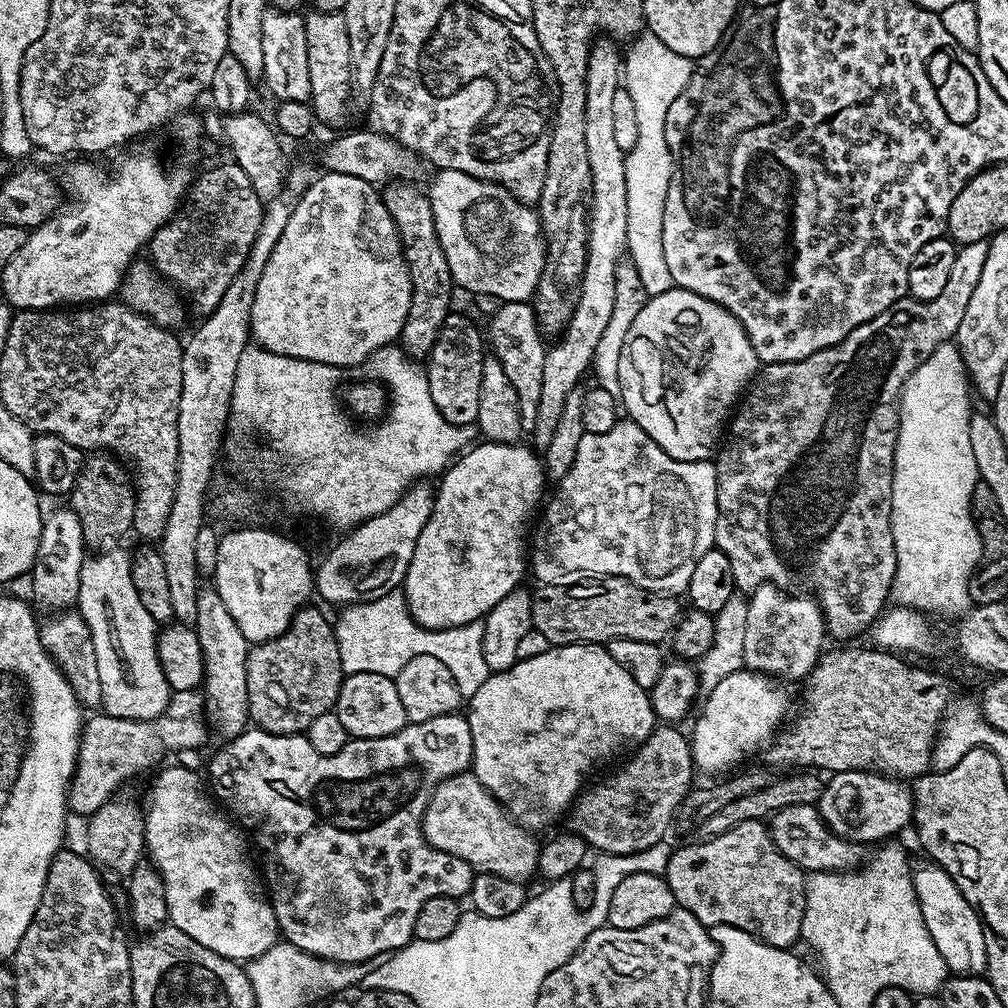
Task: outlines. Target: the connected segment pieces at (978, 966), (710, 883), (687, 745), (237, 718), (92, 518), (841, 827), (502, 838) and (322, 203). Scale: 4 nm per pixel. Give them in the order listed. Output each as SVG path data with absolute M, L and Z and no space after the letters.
M927 862L912 873L912 885L922 910L922 922L926 922L926 930L930 930L930 938L934 938L934 946L938 946L938 954L946 962L949 973L957 976L980 976L987 973L985 927L972 904L962 898L962 890L952 881L952 876L935 862Z
M751 820L734 826L728 832L697 841L697 844L684 844L680 849L677 847L664 871L663 877L667 880L677 905L694 914L694 918L698 918L698 922L702 922L709 930L723 924L734 926L770 946L791 949L792 943L801 939L806 876L802 869L790 862L790 858L780 853L778 846L774 846L769 825Z
M664 722L641 742L631 753L632 757L617 770L613 776L600 780L597 784L589 783L580 795L572 801L566 813L567 826L573 833L581 836L589 849L609 856L610 854L638 854L650 850L650 846L665 839L668 828L673 827L678 806L686 798L689 788L693 787L694 765L692 762L692 745L689 737L679 732L679 727Z
M212 586L200 589L194 627L204 659L202 693L204 692L204 700L208 703L206 720L215 735L217 732L218 735L224 736L225 741L230 741L241 736L250 724L246 694L246 658L250 645L242 630L238 630L238 622L234 622L230 610L226 610L226 602L222 602L222 598Z
M97 451L85 459L76 485L72 487L70 499L74 514L78 514L78 522L82 522L84 542L89 549L107 550L117 547L121 543L120 539L132 532L136 509L134 477L117 457L107 451Z
M838 772L827 777L818 807L820 817L834 834L872 846L896 838L904 827L912 824L914 802L911 787L899 779L879 772Z
M471 774L451 776L431 789L428 805L424 811L424 836L438 850L462 858L472 868L473 873L489 872L502 878L527 881L527 876L535 877L539 866L541 841L536 841L529 829L517 824L508 811L481 786L478 778Z
M325 171L323 175L317 180L315 177L300 193L294 210L290 214L290 222L286 222L286 230L282 230L282 238L278 238L278 246L274 246L270 254L270 262L266 262L266 270L262 270L262 282L256 284L254 294L250 336L263 351L273 352L279 356L289 356L295 360L313 360L337 366L345 366L344 364L360 366L370 354L374 354L374 350L385 348L386 345L399 341L400 331L406 322L406 314L410 314L410 298L412 297L410 270L404 257L404 247L400 244L400 234L396 230L396 220L391 210L384 205L383 198L376 193L379 192L377 185L366 182L362 178L354 178L350 174Z

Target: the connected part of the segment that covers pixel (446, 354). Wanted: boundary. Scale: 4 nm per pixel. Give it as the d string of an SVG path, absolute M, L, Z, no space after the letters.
M449 311L446 322L442 322L438 338L426 357L426 371L430 382L430 398L434 398L438 414L442 414L442 418L451 424L472 426L478 418L478 394L482 394L486 336L481 325L479 328L470 317L456 311Z

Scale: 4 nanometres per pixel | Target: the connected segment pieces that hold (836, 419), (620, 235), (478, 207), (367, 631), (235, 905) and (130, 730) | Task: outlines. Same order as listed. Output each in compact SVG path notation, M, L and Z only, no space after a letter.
M979 240L978 242L970 242L969 244L963 245L963 247L957 251L956 257L954 258L954 270L950 270L950 279L946 281L946 286L942 289L942 294L938 294L938 298L934 298L933 300L913 300L911 298L905 298L894 302L891 308L888 308L885 312L878 314L874 318L870 318L870 322L862 322L862 326L850 330L850 334L846 334L846 338L842 338L842 342L838 342L829 348L818 350L814 354L810 354L806 358L795 360L794 362L764 364L763 367L757 371L752 383L748 385L738 407L735 409L734 415L731 417L730 427L726 432L726 439L723 441L722 447L719 449L718 455L714 460L716 466L715 547L719 548L722 554L726 554L726 558L730 558L730 570L734 570L734 582L741 593L750 594L754 589L761 588L764 584L775 584L777 588L799 590L801 593L811 594L816 603L820 605L820 609L824 611L824 627L827 635L831 637L831 639L833 636L836 642L855 641L852 639L862 632L867 633L872 625L875 624L877 618L885 611L892 594L892 583L894 582L894 574L896 573L896 551L894 550L894 534L892 533L892 475L894 474L894 462L896 461L896 439L898 438L898 430L900 429L900 393L903 392L904 383L908 381L910 374L914 374L914 370L917 366L922 363L927 356L934 354L934 350L938 345L949 343L949 341L955 337L958 326L962 326L962 318L966 318L966 306L970 306L970 298L974 295L975 287L978 286L978 278L982 276L982 266L986 264L988 246L988 240Z
M612 44L591 45L586 70L586 158L590 158L592 195L588 217L588 257L580 296L556 344L547 349L542 362L542 394L538 398L538 418L530 440L537 449L550 446L550 437L558 427L566 398L577 391L584 371L593 367L592 355L615 307L615 274L626 252L626 152L619 148L613 135L614 94L622 84L622 52Z
M449 168L437 171L437 176L433 178L432 185L426 188L426 195L430 202L430 212L432 221L436 227L438 234L438 242L442 246L442 254L446 254L446 262L450 266L450 274L452 275L453 285L457 289L465 288L468 294L494 294L503 302L509 300L531 301L536 295L536 287L542 278L542 270L544 269L544 234L540 230L540 217L535 207L523 204L514 194L510 194L510 190L506 190L500 184L495 184L489 180L479 180L470 174L462 174L462 170L450 170Z
M401 587L388 591L382 598L345 605L339 612L341 614L335 619L334 627L345 675L378 673L394 678L411 658L430 654L449 667L460 696L466 700L476 694L491 675L482 654L483 621L444 629L424 628L410 615Z
M161 767L159 769L161 772L157 774L156 781L152 784L152 793L148 796L148 804L146 803L146 811L144 813L144 842L147 855L150 857L151 863L154 865L156 871L160 873L162 882L166 886L166 906L168 907L168 920L170 921L171 927L182 930L182 934L190 934L190 938L194 938L194 942L202 942L202 946L206 946L206 950L214 950L214 954L222 954L226 958L237 962L253 960L264 954L266 950L270 950L270 946L278 943L280 927L272 909L272 901L268 899L265 885L258 875L257 865L250 855L249 845L246 843L241 829L218 807L217 801L210 795L202 776L202 781L200 781L199 774L191 772L188 768L163 768Z
M92 714L83 721L80 730L80 749L76 772L68 785L68 807L71 815L90 818L108 800L113 799L116 787L151 764L159 765L167 752L192 752L210 737L210 728L196 716L165 714L153 720L127 720L107 714Z

